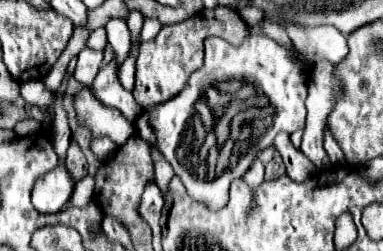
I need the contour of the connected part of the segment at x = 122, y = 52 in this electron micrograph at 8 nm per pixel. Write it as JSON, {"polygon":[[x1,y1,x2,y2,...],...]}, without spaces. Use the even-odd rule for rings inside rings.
{"polygon":[[110,18,110,22,106,24,106,32,108,32,108,44,114,48,116,68,120,72,122,62,130,54,130,32,126,28,126,20,122,20,122,18]]}

